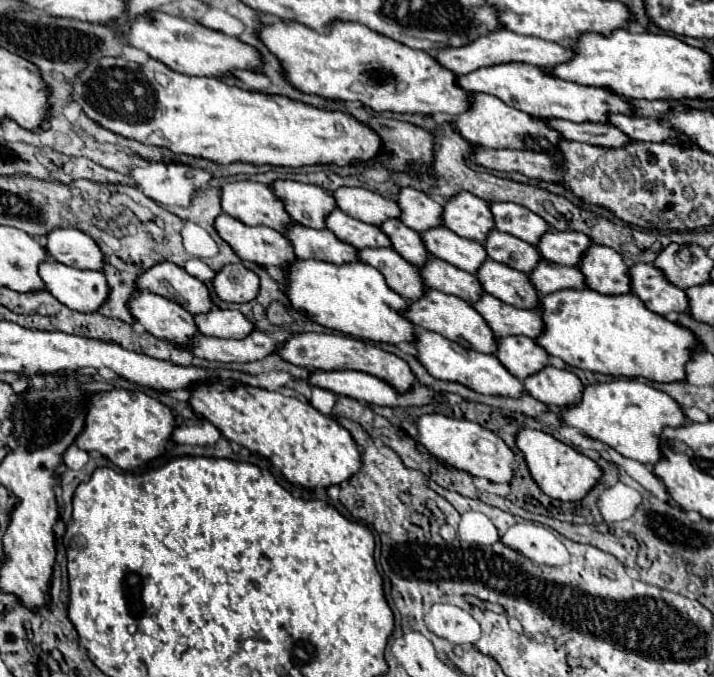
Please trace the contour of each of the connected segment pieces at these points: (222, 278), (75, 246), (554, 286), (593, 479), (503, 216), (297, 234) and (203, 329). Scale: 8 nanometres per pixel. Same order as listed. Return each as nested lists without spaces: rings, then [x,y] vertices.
[[[242,263],[226,265],[216,273],[214,289],[222,301],[248,303],[260,293],[260,277]]]
[[[56,229],[46,239],[48,253],[54,261],[76,269],[102,271],[104,253],[100,245],[80,229]]]
[[[542,259],[538,267],[530,273],[530,281],[542,295],[556,293],[562,289],[586,289],[584,275],[578,267],[556,265],[546,259]]]
[[[526,427],[518,433],[516,445],[524,453],[526,463],[530,467],[530,473],[532,473],[534,481],[540,485],[540,489],[544,489],[546,495],[556,497],[560,501],[580,501],[580,499],[584,499],[588,495],[588,491],[596,483],[600,483],[600,479],[602,479],[602,469],[596,461],[578,453],[570,445],[554,439],[552,435],[548,435],[544,431],[536,431],[536,429]]]
[[[490,203],[496,229],[510,233],[530,245],[538,245],[540,239],[550,231],[550,225],[524,205],[516,203]]]
[[[294,223],[284,233],[292,245],[298,259],[318,259],[334,265],[344,265],[348,261],[360,261],[358,249],[350,243],[340,241],[330,229],[308,229],[300,223]]]
[[[214,307],[208,313],[194,315],[196,325],[202,335],[208,337],[230,337],[230,339],[240,339],[248,337],[256,327],[250,319],[246,319],[240,311],[236,309],[218,309]]]

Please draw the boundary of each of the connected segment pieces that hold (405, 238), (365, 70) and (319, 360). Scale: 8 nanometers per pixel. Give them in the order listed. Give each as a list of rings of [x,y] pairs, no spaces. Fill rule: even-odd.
[[[388,219],[380,227],[392,241],[392,247],[410,263],[422,267],[432,257],[422,241],[422,235],[410,227],[406,227],[400,219]]]
[[[274,23],[264,25],[260,31],[260,39],[264,45],[282,61],[282,67],[290,79],[290,83],[304,91],[316,93],[324,99],[340,99],[340,101],[362,101],[366,107],[374,111],[396,111],[396,113],[448,113],[462,115],[472,107],[472,93],[462,89],[456,79],[458,75],[450,69],[442,67],[434,57],[426,51],[416,51],[408,45],[402,45],[390,37],[384,37],[362,23],[334,23],[328,33],[318,33],[300,23]]]
[[[296,333],[278,349],[278,355],[298,367],[308,367],[314,371],[342,371],[342,369],[362,371],[386,381],[398,393],[408,393],[416,385],[416,375],[412,373],[410,365],[400,357],[396,357],[394,353],[376,347],[374,343],[334,333]]]

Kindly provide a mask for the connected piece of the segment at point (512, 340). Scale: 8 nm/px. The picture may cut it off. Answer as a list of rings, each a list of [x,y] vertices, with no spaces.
[[[512,335],[498,341],[500,341],[500,349],[496,357],[520,381],[550,365],[550,355],[546,353],[546,349],[540,347],[530,337]]]

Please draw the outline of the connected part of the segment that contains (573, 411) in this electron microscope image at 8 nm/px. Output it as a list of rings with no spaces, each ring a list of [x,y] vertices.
[[[618,379],[612,383],[596,383],[584,389],[582,401],[562,413],[562,421],[582,429],[588,437],[606,443],[628,459],[656,465],[662,455],[660,439],[666,427],[682,427],[688,423],[684,409],[664,391],[644,385],[638,379]]]

